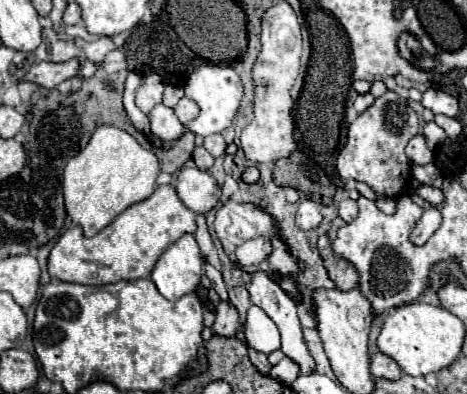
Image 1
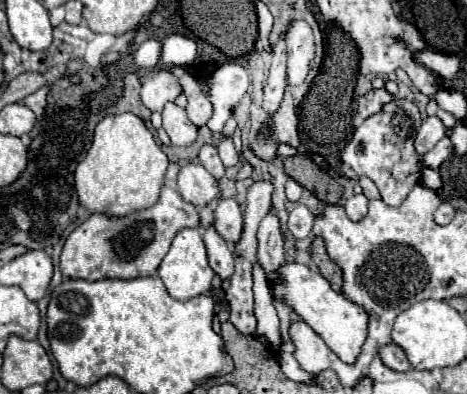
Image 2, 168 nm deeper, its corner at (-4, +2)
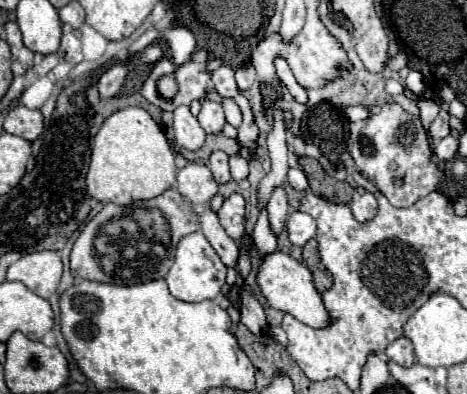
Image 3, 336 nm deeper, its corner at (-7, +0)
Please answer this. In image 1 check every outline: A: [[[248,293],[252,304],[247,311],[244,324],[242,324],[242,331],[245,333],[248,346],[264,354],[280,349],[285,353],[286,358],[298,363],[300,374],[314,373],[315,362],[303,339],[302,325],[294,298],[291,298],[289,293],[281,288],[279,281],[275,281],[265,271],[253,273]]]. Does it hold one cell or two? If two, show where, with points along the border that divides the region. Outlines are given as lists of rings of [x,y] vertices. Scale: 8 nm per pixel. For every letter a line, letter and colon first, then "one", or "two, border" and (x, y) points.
A: two, border (252, 304), (256, 304), (277, 327), (280, 348)

